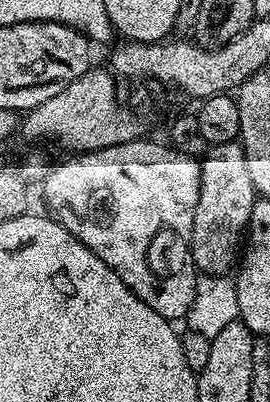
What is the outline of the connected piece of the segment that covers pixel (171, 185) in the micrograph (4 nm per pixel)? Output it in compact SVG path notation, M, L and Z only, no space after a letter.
M139 138L96 151L81 151L69 155L69 160L62 161L53 172L51 169L42 183L47 211L54 214L62 227L102 258L102 262L106 262L106 266L110 266L110 270L114 270L146 306L162 314L162 318L179 322L187 317L194 302L198 279L192 257L192 231L194 210L200 197L200 160L187 156L184 153L187 151L164 144Z

